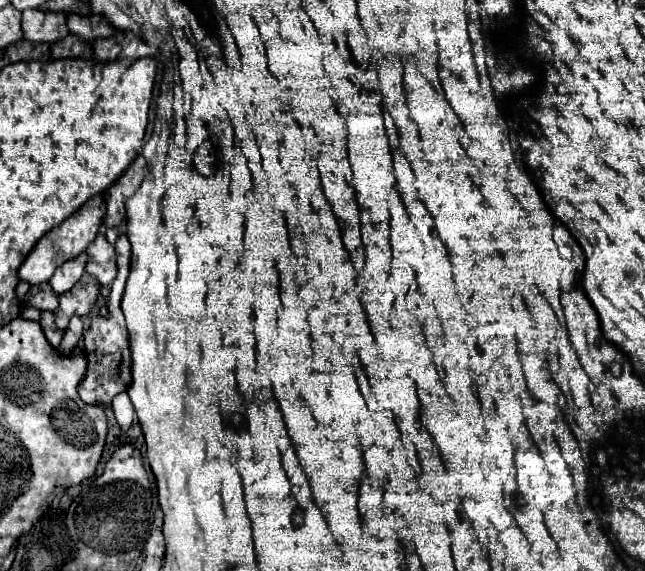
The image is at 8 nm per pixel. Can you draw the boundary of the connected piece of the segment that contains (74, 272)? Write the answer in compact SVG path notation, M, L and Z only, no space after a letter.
M86 252L78 254L76 258L64 262L62 266L56 268L56 274L50 278L50 286L56 294L68 292L84 274L84 264L86 264Z

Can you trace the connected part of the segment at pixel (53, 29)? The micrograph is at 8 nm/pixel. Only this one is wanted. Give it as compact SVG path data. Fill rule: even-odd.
M24 10L22 12L22 32L24 32L24 40L28 42L52 44L58 38L64 38L68 34L66 14Z

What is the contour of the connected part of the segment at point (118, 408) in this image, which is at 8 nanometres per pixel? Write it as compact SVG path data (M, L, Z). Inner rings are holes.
M126 392L114 396L114 400L112 400L112 408L114 408L114 414L116 414L118 424L122 424L124 428L130 426L132 420L136 418L136 414L134 414L134 406L132 406L132 402L130 402L130 398L128 398Z

